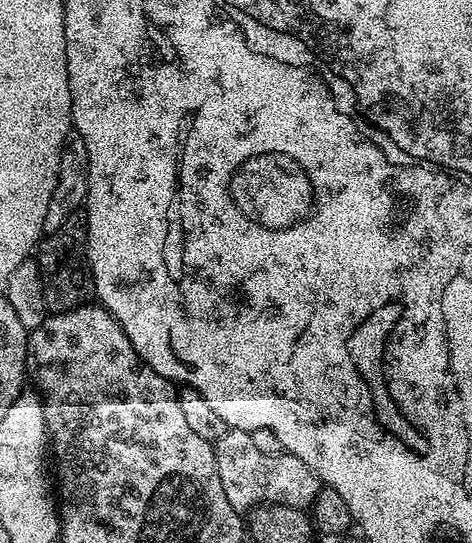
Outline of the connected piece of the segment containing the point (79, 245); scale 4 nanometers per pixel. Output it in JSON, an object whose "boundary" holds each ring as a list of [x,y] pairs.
{"boundary":[[[83,210],[70,213],[54,233],[41,238],[34,260],[43,279],[45,305],[53,312],[83,307],[93,298],[94,288],[88,270],[88,217]]]}

